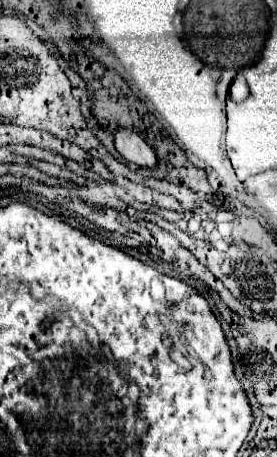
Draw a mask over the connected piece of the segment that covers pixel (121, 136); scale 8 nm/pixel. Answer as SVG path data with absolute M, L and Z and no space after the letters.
M117 129L115 131L115 149L121 153L121 157L129 163L135 163L139 167L153 169L157 165L155 151L143 141L143 137L129 129Z

